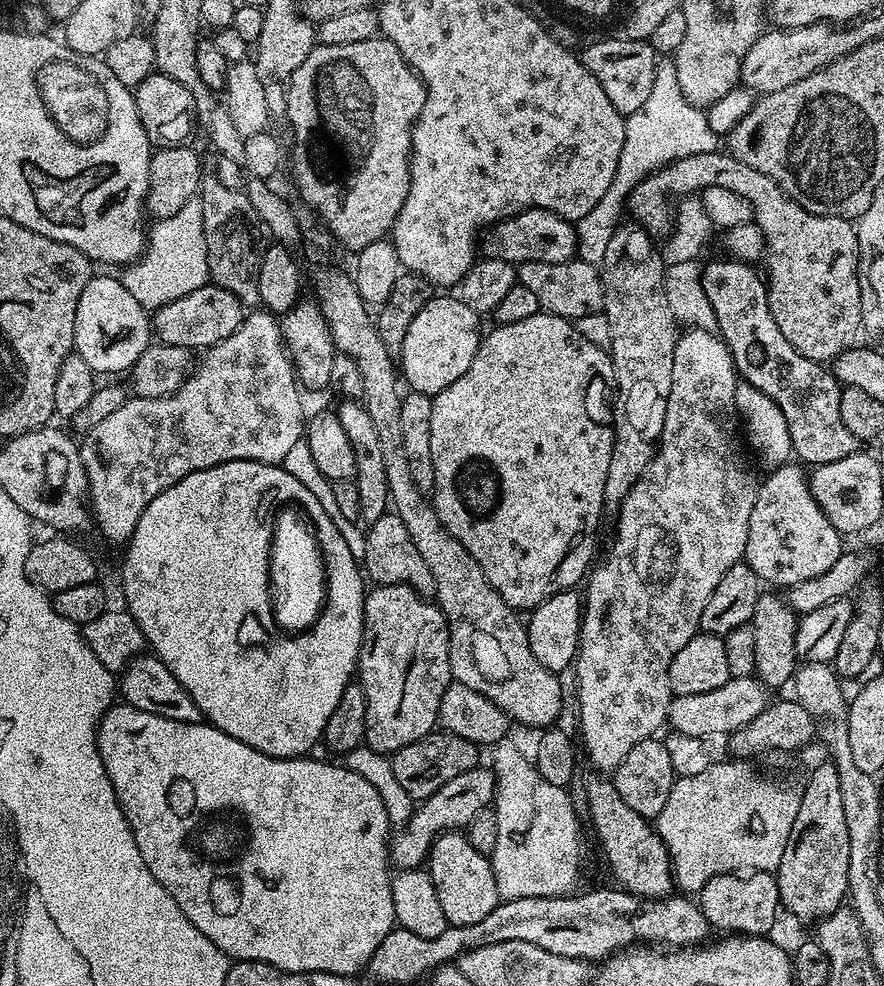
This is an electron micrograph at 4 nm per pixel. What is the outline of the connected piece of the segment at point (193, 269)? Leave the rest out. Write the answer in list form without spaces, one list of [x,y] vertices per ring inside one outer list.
[[[193,198],[190,202],[186,202],[186,206],[182,206],[182,210],[178,210],[178,214],[165,220],[156,220],[154,226],[147,237],[146,247],[143,249],[142,255],[135,262],[129,263],[123,269],[125,272],[122,273],[126,290],[130,290],[130,294],[134,294],[134,298],[138,298],[138,302],[145,310],[161,308],[166,302],[174,302],[176,298],[182,298],[186,294],[198,290],[210,280],[208,247],[204,237],[204,219],[199,199]]]

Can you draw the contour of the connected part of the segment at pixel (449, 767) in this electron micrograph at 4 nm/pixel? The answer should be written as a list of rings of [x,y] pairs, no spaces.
[[[433,730],[410,742],[410,746],[402,746],[391,753],[390,759],[394,778],[398,778],[399,784],[406,789],[406,794],[412,796],[413,801],[419,802],[446,786],[450,778],[458,778],[458,774],[466,774],[466,770],[477,767],[481,763],[480,752],[477,744],[458,734]]]

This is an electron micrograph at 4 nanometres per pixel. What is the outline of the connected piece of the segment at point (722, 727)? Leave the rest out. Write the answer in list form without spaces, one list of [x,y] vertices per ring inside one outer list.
[[[732,676],[718,690],[706,690],[706,694],[686,694],[685,696],[673,695],[668,707],[667,723],[672,724],[671,731],[684,736],[708,736],[727,737],[734,730],[746,726],[758,714],[762,714],[764,708],[770,704],[765,685],[751,676]]]

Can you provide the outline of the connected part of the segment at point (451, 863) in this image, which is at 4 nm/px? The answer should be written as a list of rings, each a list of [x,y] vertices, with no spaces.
[[[456,830],[443,832],[432,844],[432,850],[426,861],[427,871],[438,890],[438,902],[442,902],[442,911],[446,914],[449,925],[459,926],[482,922],[501,903],[500,895],[494,882],[492,861],[483,856],[468,841],[467,835]]]

